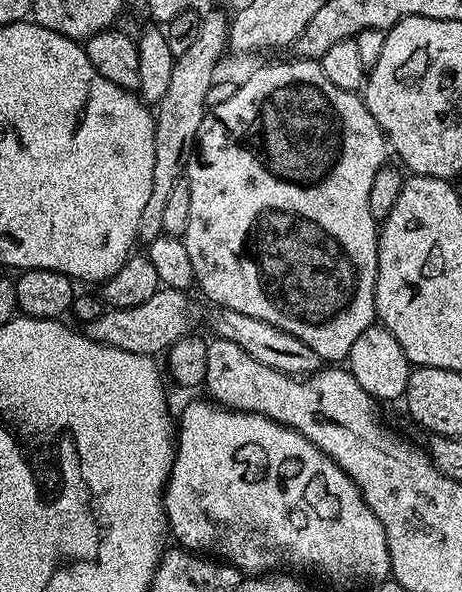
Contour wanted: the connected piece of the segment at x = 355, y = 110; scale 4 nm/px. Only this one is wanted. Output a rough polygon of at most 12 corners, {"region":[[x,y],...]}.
{"region":[[319,60],[205,112],[184,246],[221,309],[340,363],[389,156]]}

